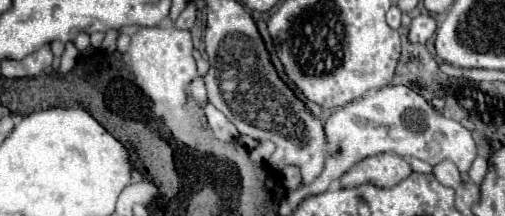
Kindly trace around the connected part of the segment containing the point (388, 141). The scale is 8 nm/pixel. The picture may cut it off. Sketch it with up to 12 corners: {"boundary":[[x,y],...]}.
{"boundary":[[382,87],[326,119],[314,195],[378,153],[450,153],[460,173],[472,133],[408,87]]}

